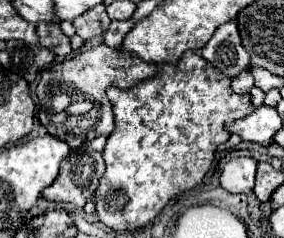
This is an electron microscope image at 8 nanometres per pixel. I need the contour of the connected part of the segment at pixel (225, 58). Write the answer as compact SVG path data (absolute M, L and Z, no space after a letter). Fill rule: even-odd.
M234 21L224 23L216 29L212 39L202 49L202 57L230 79L234 79L240 71L248 69L250 63L250 53L244 49Z

